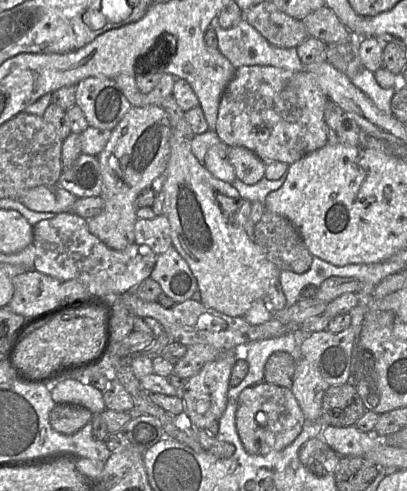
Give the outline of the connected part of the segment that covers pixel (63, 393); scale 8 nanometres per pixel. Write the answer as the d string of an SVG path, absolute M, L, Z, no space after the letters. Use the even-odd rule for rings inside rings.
M68 378L50 384L50 393L56 404L81 405L93 414L99 414L106 410L102 392L82 379Z

